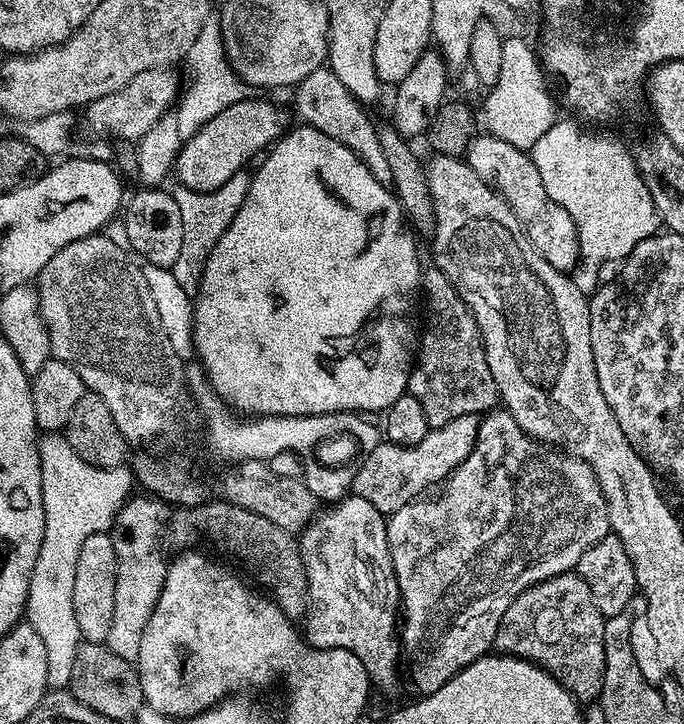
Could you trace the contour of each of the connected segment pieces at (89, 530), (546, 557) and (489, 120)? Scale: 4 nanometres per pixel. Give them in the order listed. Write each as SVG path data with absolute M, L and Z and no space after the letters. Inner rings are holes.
M62 434L41 435L38 443L42 470L44 533L42 546L38 550L38 562L34 562L34 574L30 574L26 623L34 626L38 638L42 638L42 646L46 646L46 678L49 689L64 690L71 685L74 674L74 654L77 646L82 642L78 621L74 619L74 574L78 567L78 554L82 550L82 542L86 542L90 534L108 532L111 529L118 510L133 495L134 472L131 467L128 469L128 466L99 468L86 462Z
M493 410L481 419L480 429L476 432L476 445L461 459L460 465L452 471L441 494L437 500L429 498L417 498L412 503L402 506L402 510L391 513L388 521L388 545L390 546L390 562L392 573L396 575L397 585L400 587L399 607L402 609L402 623L398 628L398 639L402 645L405 657L412 659L412 680L416 683L417 693L431 694L441 688L454 674L458 674L470 662L489 655L490 649L495 645L496 637L492 634L492 628L498 630L498 622L502 622L502 614L506 614L506 606L522 594L530 586L542 582L551 576L557 576L563 572L575 569L578 558L586 554L594 542L598 542L603 536L609 535L608 507L606 498L598 486L598 478L594 478L594 470L586 462L582 462L577 456L569 456L568 453L542 444L533 436L527 436L514 422L514 418L507 410Z
M512 36L509 40L507 37L503 41L502 70L498 70L498 82L494 82L494 86L487 89L485 96L488 97L484 100L483 127L485 124L488 127L485 129L489 133L502 138L502 142L510 142L510 146L515 148L531 150L534 142L538 142L538 138L542 138L542 134L546 134L546 130L550 130L550 126L558 119L558 113L556 113L558 104L550 91L544 69L540 67L537 49L533 45L531 48L520 36ZM548 88L550 93L548 93ZM508 100L512 100L516 108L524 108L524 112L520 112L520 116L512 112L512 120L496 120L496 116L500 116L496 108L500 108L500 104L508 104Z

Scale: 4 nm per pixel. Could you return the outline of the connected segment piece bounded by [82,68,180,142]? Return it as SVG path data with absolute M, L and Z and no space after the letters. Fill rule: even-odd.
M170 68L144 70L132 78L122 90L104 95L88 104L82 114L87 128L98 136L108 134L129 142L139 140L142 134L146 134L149 126L164 116L179 97L180 85L178 86L178 78L173 72L175 71Z

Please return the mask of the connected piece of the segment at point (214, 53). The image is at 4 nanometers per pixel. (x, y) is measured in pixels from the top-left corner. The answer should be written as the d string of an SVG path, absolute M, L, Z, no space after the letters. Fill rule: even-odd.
M213 14L206 18L198 38L194 38L194 46L190 46L186 57L188 64L188 89L183 89L174 111L178 118L178 134L181 141L190 139L214 114L222 114L230 106L249 95L249 85L245 84L228 63L228 53L224 51L224 39L220 29L219 15Z

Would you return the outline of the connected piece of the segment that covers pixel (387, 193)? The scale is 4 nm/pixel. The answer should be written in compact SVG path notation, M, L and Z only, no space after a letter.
M299 127L293 132L292 129L285 131L267 149L266 155L259 161L260 169L251 173L248 193L242 206L238 206L238 214L234 214L222 238L218 238L214 250L210 250L210 258L206 258L206 266L200 275L200 286L194 293L192 306L195 355L204 366L212 391L229 409L248 418L321 416L331 412L380 414L407 393L412 345L411 296L422 275L422 263L420 264L420 256L416 253L417 237L406 227L404 211L400 209L396 193L389 185L378 182L378 178L374 178L374 174L370 174L361 160L353 152L346 150L346 146L342 146L342 142L334 142L334 138L313 128Z

